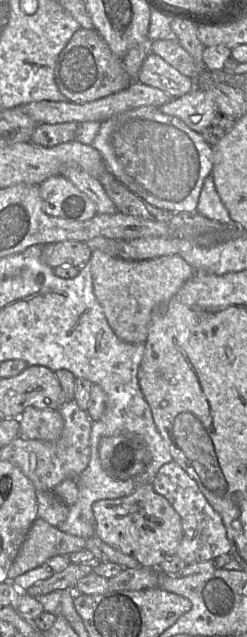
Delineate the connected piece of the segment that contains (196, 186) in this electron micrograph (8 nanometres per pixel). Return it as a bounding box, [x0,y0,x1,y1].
[91,106,213,212]

